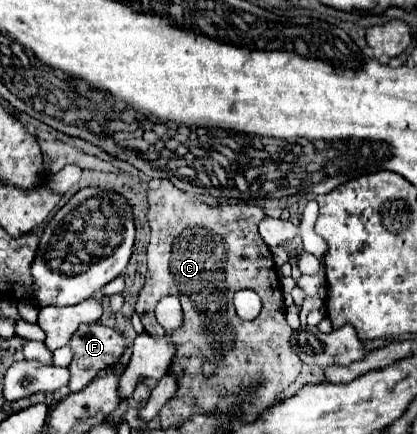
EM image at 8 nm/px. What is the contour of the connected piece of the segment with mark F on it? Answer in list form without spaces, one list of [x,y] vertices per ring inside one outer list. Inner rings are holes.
[[[86,323],[70,339],[74,359],[70,363],[70,389],[82,391],[102,369],[114,367],[124,355],[126,341],[116,329],[100,323]]]

